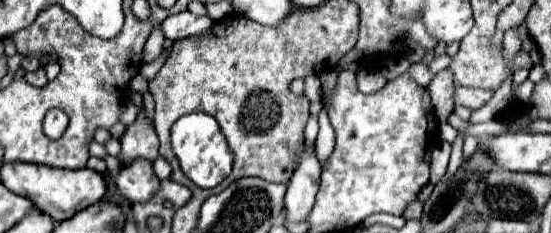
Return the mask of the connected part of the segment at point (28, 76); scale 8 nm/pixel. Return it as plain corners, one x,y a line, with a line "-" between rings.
41,67
37,73
25,73
25,75
23,75
23,79
25,79
29,85
33,85
33,87
43,87
43,85
47,83
45,69
43,69
43,67

